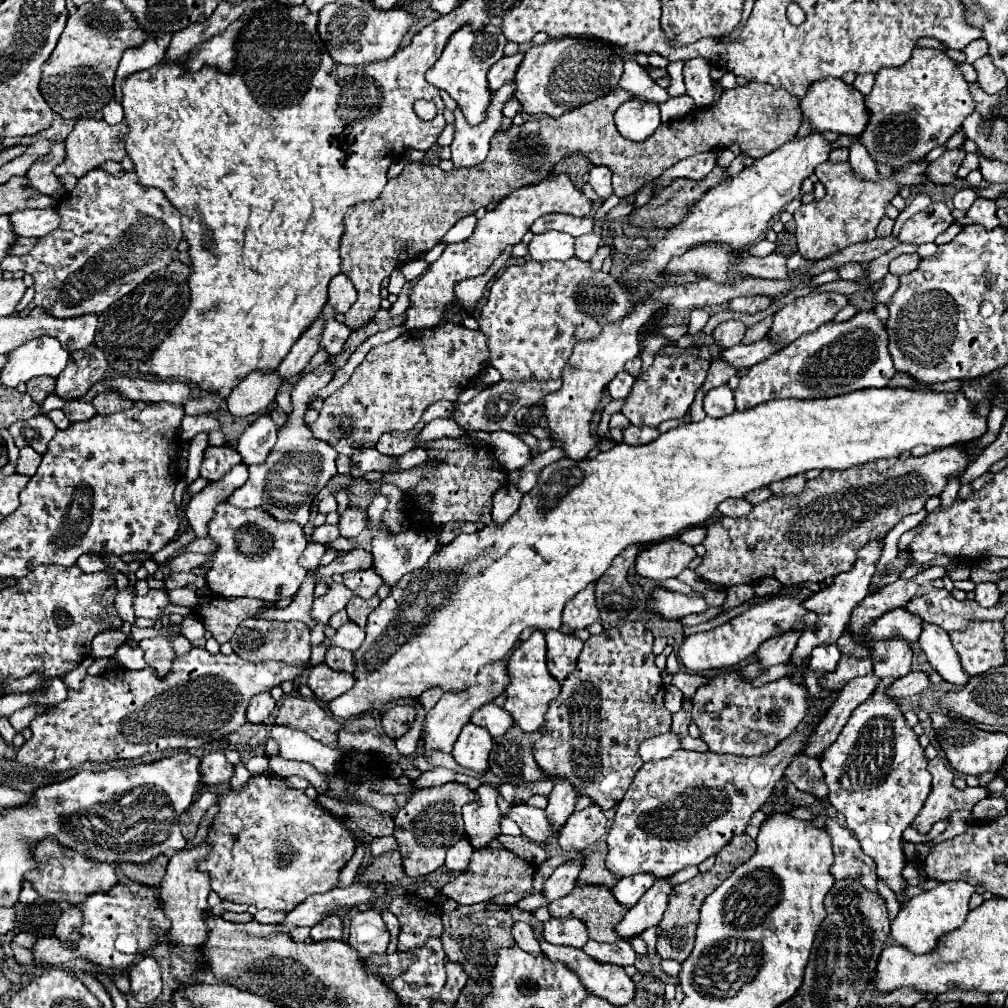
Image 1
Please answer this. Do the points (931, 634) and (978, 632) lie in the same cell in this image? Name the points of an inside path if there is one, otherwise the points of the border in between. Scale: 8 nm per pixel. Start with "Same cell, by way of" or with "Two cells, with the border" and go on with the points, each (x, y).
Two cells, with the border (949, 633), (952, 646), (960, 657), (962, 668), (971, 677)

